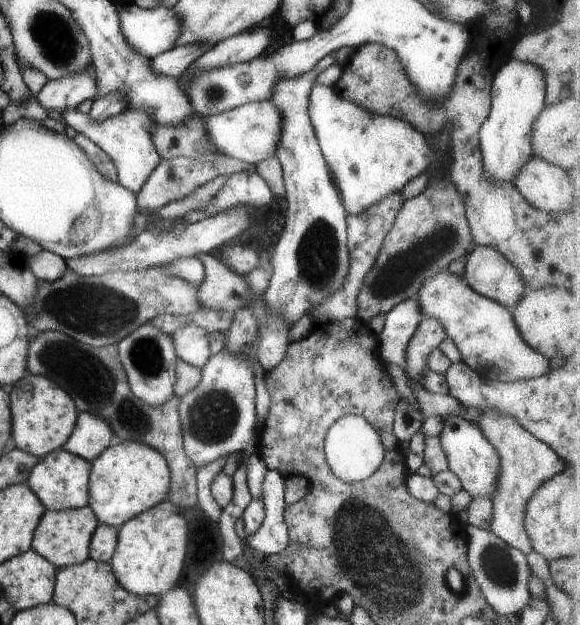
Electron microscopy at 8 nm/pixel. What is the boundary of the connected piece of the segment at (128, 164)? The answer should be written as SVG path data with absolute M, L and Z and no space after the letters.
M125 108L116 116L110 116L102 122L96 122L94 118L90 120L88 114L84 112L78 112L76 110L66 110L61 114L64 117L65 124L76 130L76 132L87 136L96 146L100 146L108 156L110 160L116 164L116 174L118 174L118 184L124 186L128 190L137 193L154 168L163 161L158 154L158 150L152 142L150 132L150 126L155 124L154 120L150 120L150 116L146 114L146 110L140 110L140 108Z

